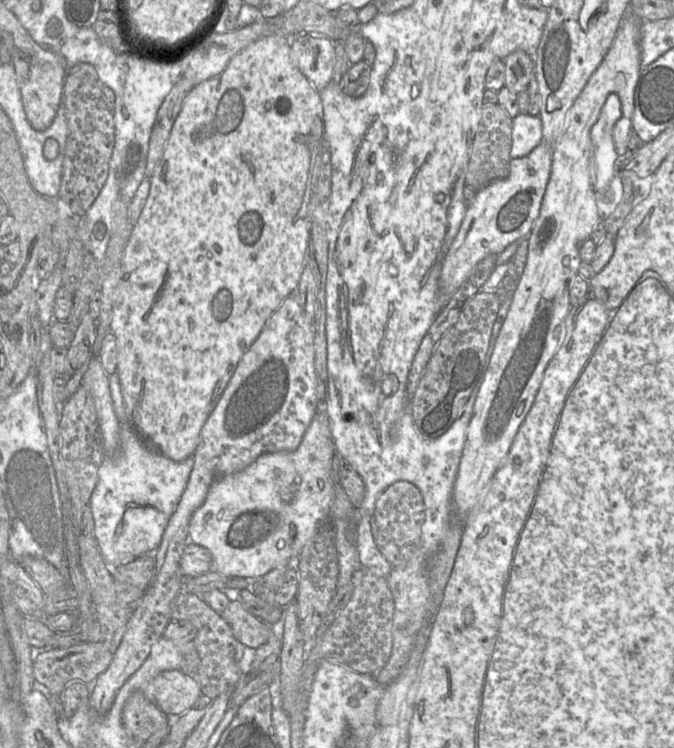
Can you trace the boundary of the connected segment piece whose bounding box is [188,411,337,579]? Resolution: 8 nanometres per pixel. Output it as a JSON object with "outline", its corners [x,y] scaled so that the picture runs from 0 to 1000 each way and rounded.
{"outline":[[[481,551],[467,555],[455,572],[444,598],[433,604],[396,606],[383,611],[364,627],[323,640],[312,651],[303,672],[288,684],[280,699],[280,725],[309,734],[316,746],[316,762],[338,773],[383,774],[407,759],[433,755],[448,733],[461,722],[473,702],[487,691],[496,664],[494,620],[500,604],[487,563]]]}

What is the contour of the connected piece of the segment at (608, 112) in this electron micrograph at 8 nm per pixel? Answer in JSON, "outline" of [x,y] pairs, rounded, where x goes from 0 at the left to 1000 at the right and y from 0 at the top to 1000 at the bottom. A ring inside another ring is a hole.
{"outline":[[[905,126],[886,164],[877,172],[883,199],[884,235],[880,251],[895,253],[912,234],[911,219],[918,210],[911,187],[909,168],[921,156],[921,138],[914,126]]]}

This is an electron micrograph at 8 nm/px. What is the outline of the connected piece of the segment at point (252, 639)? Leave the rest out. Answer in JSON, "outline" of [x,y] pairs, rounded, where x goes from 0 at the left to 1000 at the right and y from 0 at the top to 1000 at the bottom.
{"outline":[[[353,801],[341,802],[328,825],[341,837],[349,853],[377,869],[407,849],[404,838],[366,817]]]}

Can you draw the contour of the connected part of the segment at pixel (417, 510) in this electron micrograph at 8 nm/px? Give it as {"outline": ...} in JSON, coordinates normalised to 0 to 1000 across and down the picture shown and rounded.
{"outline":[[[607,643],[586,644],[561,664],[550,690],[552,714],[559,731],[583,758],[599,758],[622,733],[631,689],[628,663]]]}

